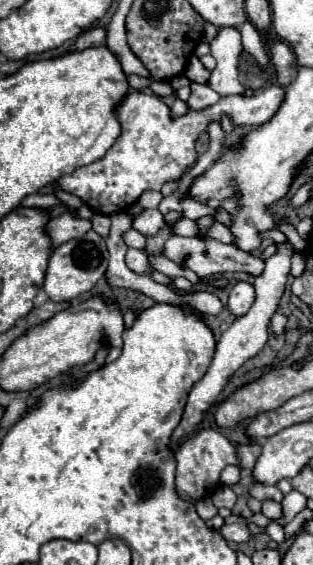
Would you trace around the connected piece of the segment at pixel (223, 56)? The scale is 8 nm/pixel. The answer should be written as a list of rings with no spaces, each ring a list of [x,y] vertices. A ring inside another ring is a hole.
[[[231,26],[219,28],[217,36],[211,40],[211,54],[217,60],[217,68],[211,72],[207,84],[221,96],[245,94],[239,82],[239,58],[243,54],[239,30]]]

